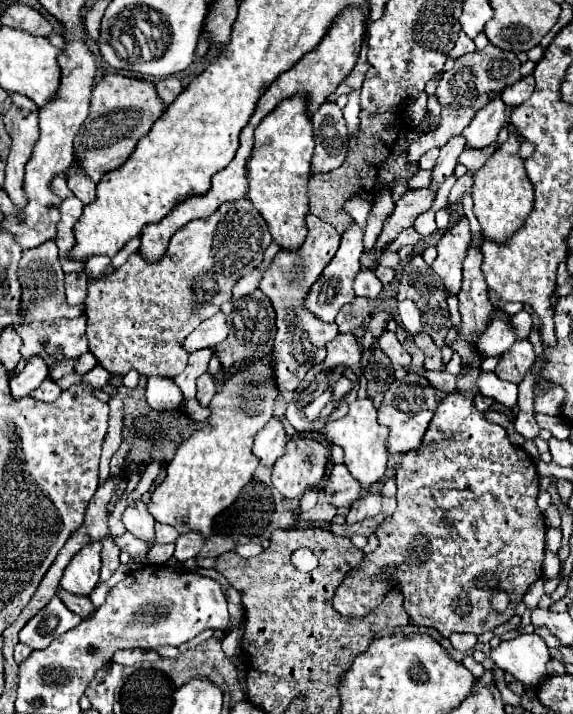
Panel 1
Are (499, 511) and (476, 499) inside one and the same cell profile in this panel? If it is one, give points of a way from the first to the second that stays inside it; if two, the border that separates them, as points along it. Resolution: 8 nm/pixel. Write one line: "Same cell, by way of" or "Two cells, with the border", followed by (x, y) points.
Same cell, by way of (488, 505)

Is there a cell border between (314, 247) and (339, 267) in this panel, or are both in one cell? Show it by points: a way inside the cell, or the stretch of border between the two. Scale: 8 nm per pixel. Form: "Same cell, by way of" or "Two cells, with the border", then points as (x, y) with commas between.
Two cells, with the border (308, 293), (322, 275), (324, 268), (328, 266), (336, 255), (341, 242), (341, 235)

